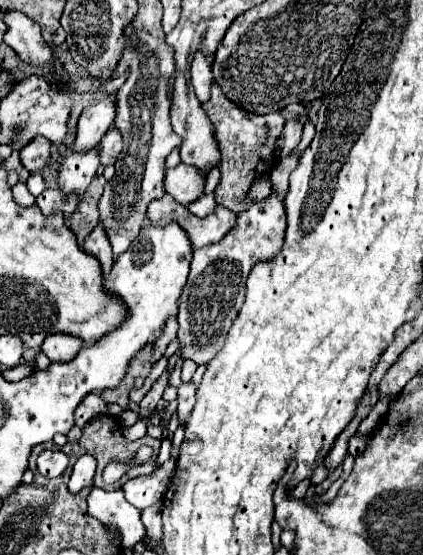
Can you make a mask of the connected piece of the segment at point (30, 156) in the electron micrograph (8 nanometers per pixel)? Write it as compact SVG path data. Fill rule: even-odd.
M36 137L36 141L30 141L22 151L20 151L20 163L24 169L30 173L42 171L50 163L50 147L52 143L44 137Z

